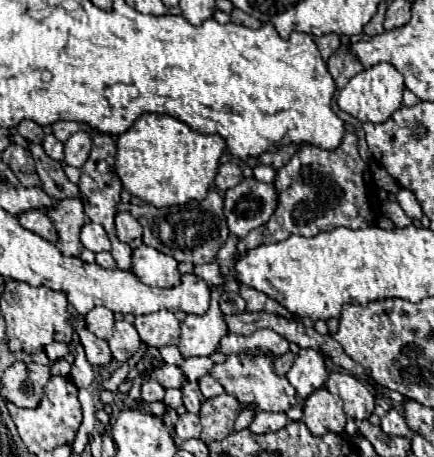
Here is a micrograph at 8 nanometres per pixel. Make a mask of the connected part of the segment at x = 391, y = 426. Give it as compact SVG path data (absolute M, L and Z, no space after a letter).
M391 408L385 418L381 420L381 430L387 434L387 436L403 436L403 438L409 438L413 432L409 430L405 418L395 410Z

